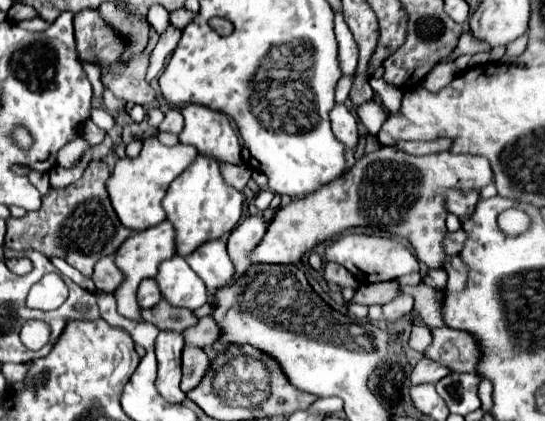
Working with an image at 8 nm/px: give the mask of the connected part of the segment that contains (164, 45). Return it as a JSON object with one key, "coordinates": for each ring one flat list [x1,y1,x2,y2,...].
{"coordinates":[[168,25,168,29,160,35,160,41,158,41,158,45,152,51,152,63,148,67,148,79,150,81,162,71,166,57,176,49,176,45,180,41,180,33,182,33,180,29,176,29,174,25]]}

